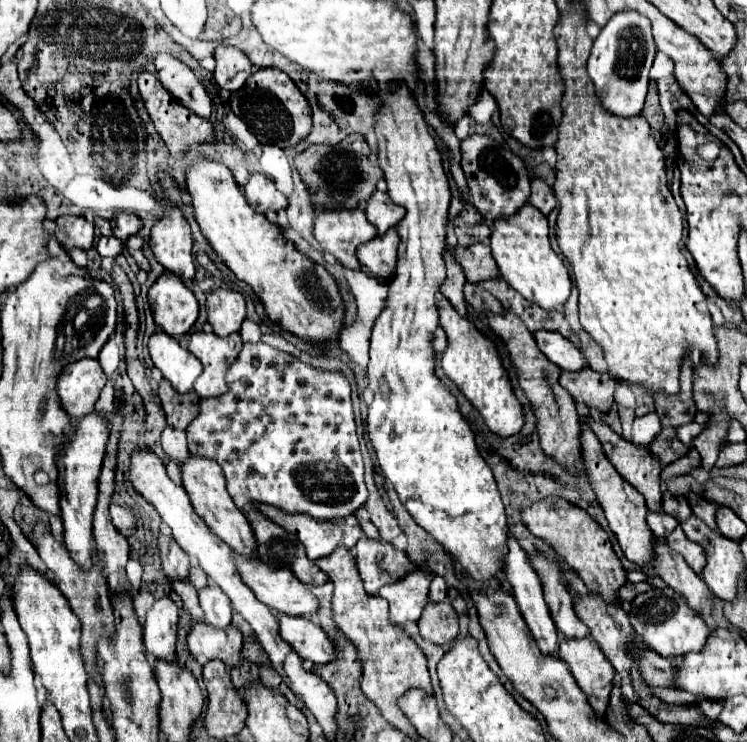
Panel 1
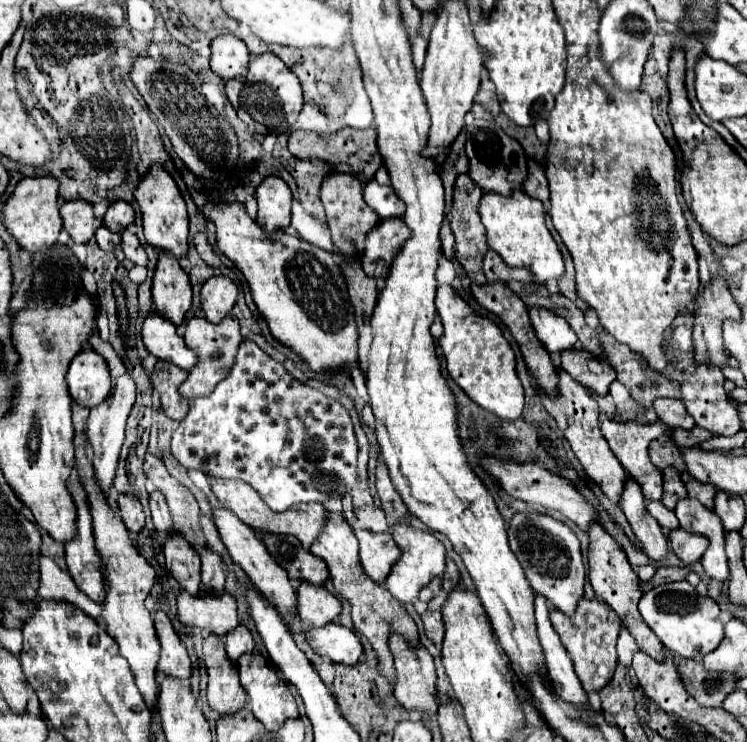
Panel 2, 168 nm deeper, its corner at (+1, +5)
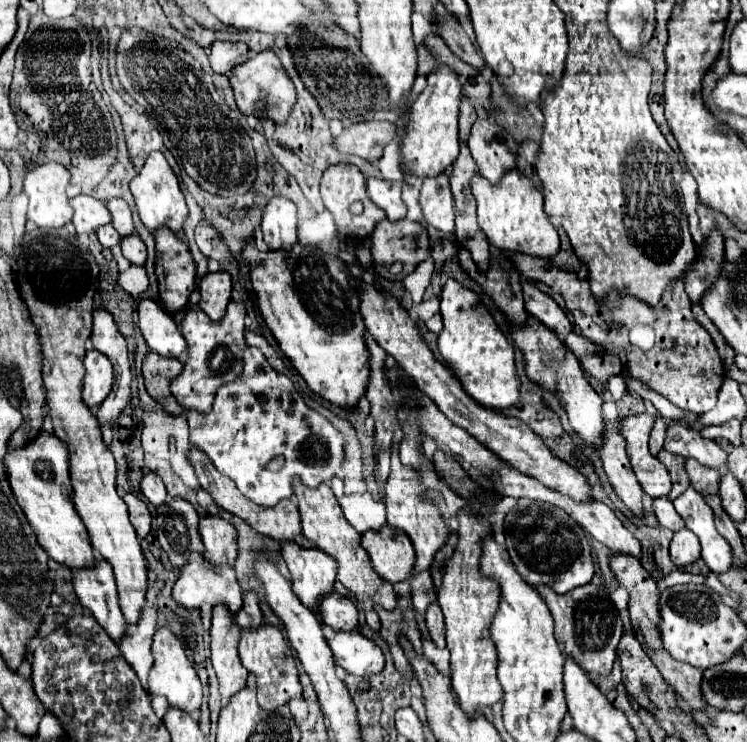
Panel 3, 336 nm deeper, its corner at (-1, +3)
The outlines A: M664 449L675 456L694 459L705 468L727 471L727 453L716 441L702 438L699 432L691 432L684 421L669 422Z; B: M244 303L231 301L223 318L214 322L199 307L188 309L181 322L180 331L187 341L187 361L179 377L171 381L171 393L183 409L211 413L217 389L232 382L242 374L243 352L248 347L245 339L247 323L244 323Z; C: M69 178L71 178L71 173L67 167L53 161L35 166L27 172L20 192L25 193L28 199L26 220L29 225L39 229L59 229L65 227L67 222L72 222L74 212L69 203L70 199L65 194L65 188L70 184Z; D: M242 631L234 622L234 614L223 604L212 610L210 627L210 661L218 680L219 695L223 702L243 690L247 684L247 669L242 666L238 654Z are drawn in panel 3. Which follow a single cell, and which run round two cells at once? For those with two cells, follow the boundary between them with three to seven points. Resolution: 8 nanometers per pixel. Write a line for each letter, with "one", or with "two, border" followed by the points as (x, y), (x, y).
A: one
B: one
C: one
D: one

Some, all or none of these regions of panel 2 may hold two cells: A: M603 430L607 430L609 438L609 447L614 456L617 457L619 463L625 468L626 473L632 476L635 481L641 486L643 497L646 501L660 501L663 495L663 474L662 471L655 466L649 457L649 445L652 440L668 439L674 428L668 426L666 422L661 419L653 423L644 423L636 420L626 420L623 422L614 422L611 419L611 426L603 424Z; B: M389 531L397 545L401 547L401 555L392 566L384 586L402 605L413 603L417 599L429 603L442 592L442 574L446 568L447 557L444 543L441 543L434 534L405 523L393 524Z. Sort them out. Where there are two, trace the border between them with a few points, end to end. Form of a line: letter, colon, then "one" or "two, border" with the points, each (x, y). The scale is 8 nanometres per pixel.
A: one
B: two, border (441, 577), (436, 576), (431, 579), (418, 592), (418, 598)

